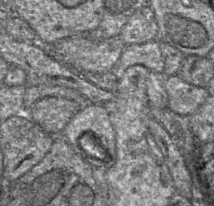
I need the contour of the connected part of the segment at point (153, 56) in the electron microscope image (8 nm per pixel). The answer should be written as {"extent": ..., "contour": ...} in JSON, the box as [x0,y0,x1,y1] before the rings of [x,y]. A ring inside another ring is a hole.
{"extent":[111,39,164,74],"contour":[[[155,39],[142,44],[125,45],[115,69],[111,71],[122,74],[133,65],[143,65],[149,71],[163,72],[164,60],[160,50],[160,41]]]}

